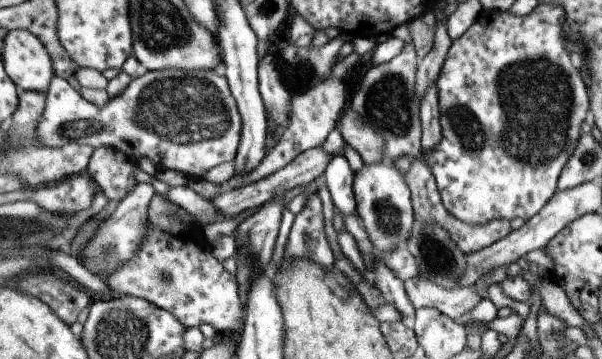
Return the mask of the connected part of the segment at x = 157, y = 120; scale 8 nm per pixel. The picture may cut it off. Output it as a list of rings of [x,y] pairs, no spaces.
[[[162,69],[161,71],[148,71],[140,77],[133,79],[130,84],[115,97],[111,97],[109,103],[103,107],[86,100],[82,93],[70,86],[70,82],[65,78],[54,76],[50,88],[46,90],[46,110],[42,115],[41,122],[37,128],[39,139],[48,147],[63,147],[72,143],[92,148],[110,147],[123,152],[130,160],[136,162],[140,158],[148,158],[157,170],[177,170],[187,175],[189,178],[201,179],[210,168],[222,164],[222,162],[235,162],[241,144],[241,134],[243,131],[244,120],[234,93],[231,91],[229,80],[226,75],[220,76],[215,71],[185,71],[184,69]]]

